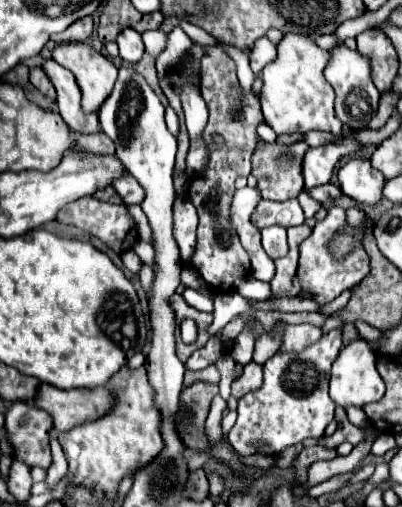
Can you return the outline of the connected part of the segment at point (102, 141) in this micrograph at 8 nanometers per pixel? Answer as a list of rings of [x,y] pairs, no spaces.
[[[98,132],[92,136],[76,136],[76,146],[80,150],[94,152],[94,154],[112,154],[114,152],[114,146],[104,132]]]

